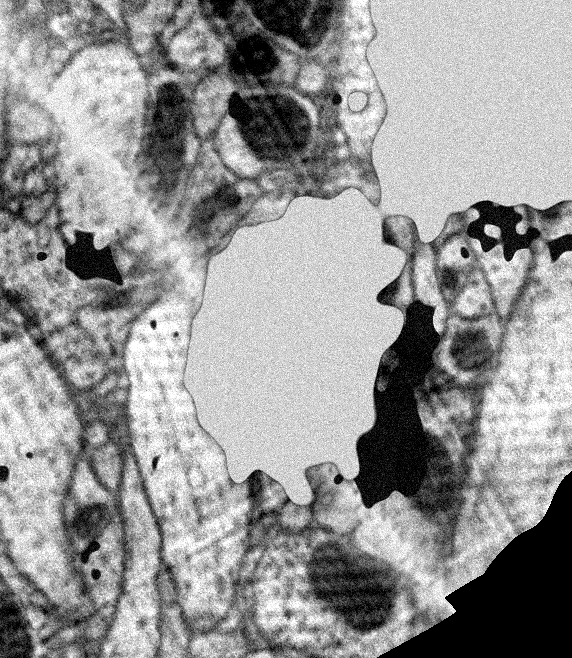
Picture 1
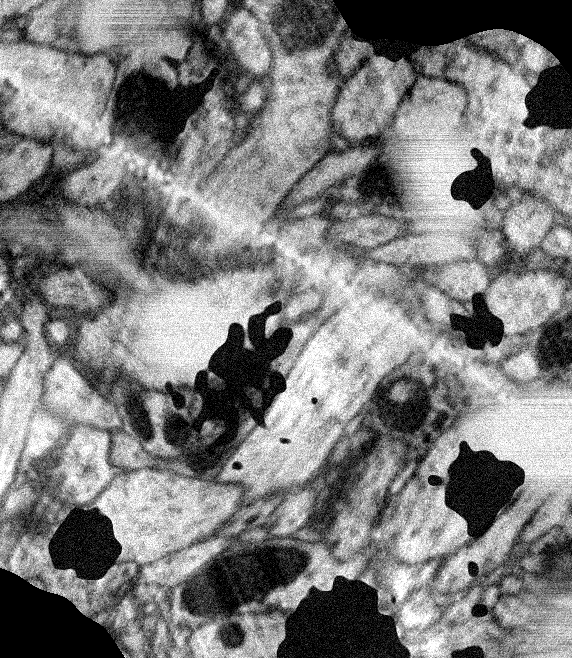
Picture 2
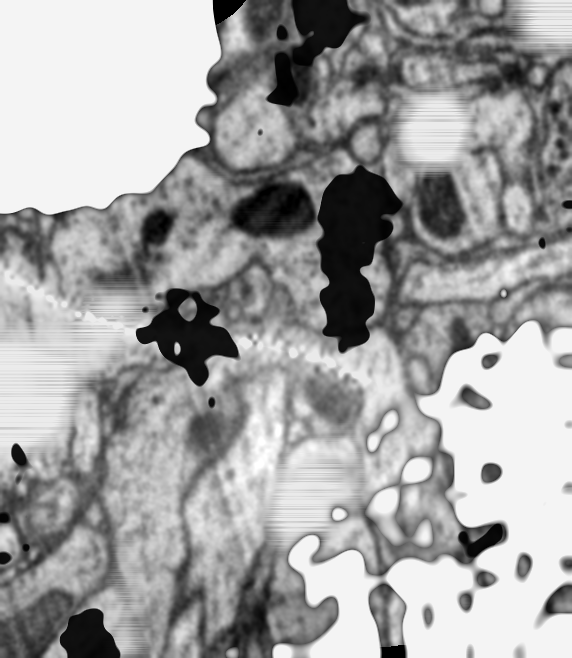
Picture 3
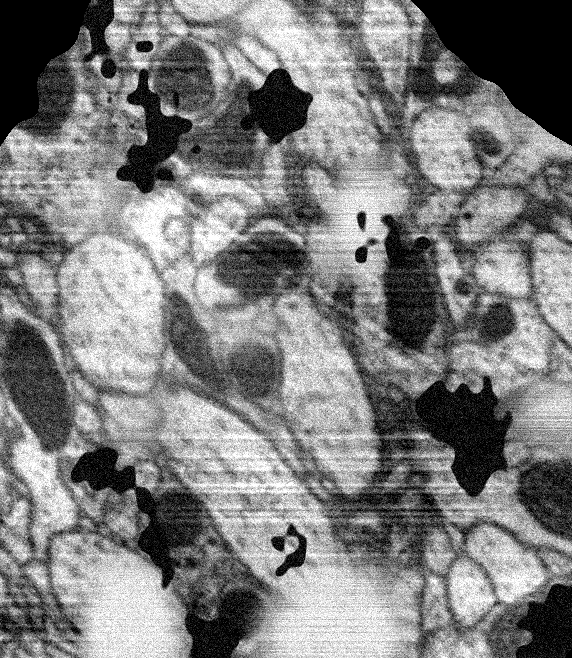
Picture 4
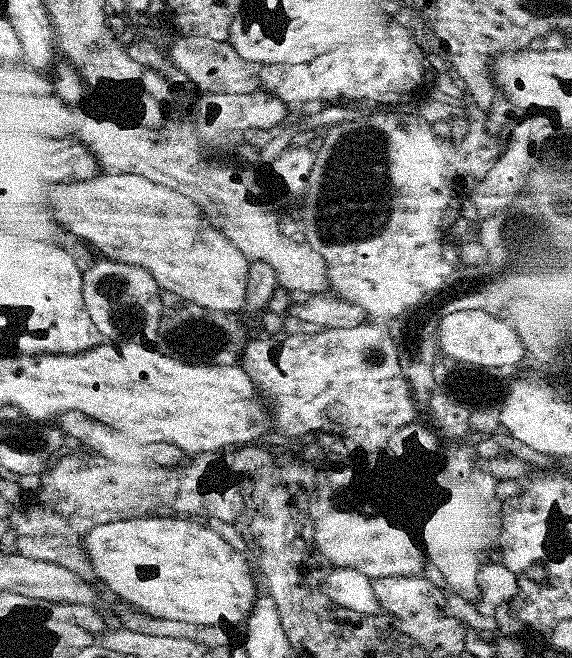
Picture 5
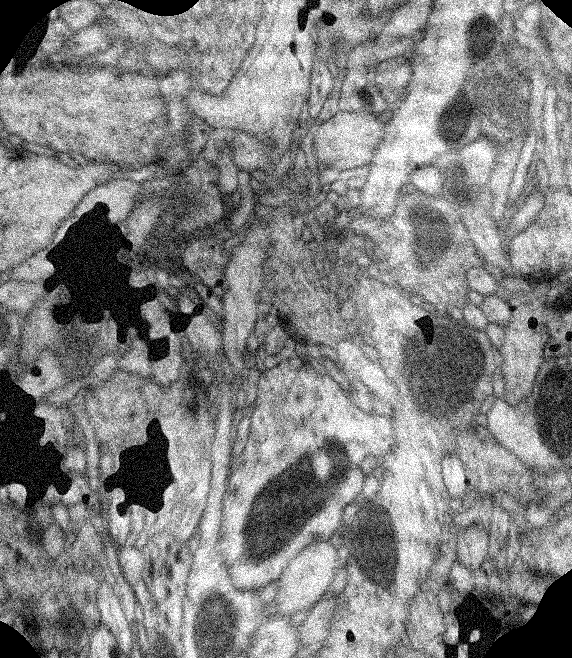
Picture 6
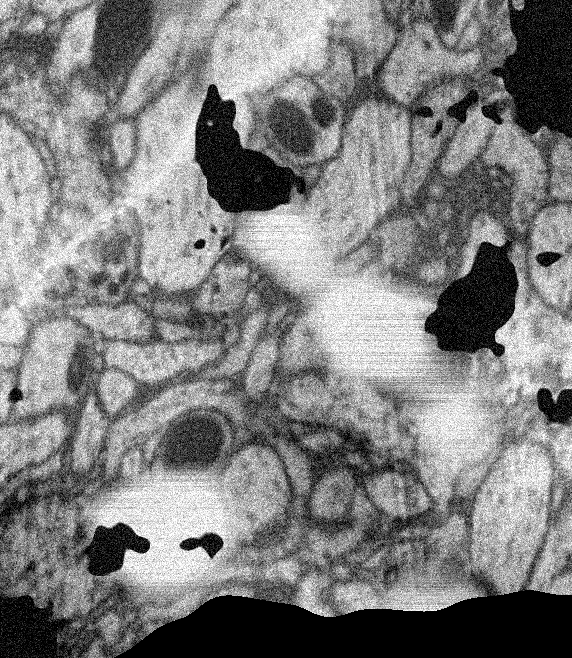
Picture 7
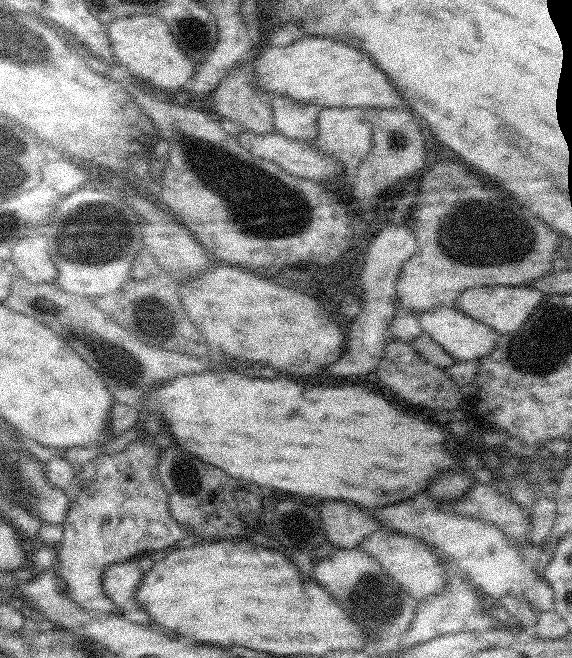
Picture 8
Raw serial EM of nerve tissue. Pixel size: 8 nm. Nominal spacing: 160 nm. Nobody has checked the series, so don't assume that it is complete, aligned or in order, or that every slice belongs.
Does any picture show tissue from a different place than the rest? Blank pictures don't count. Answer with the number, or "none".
6

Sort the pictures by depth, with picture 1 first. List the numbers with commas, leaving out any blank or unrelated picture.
1, 8, 4, 2, 7, 5, 3

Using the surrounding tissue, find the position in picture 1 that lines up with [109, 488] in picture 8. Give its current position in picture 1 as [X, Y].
[53, 239]

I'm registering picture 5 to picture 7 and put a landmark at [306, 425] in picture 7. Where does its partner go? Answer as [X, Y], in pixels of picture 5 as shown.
[426, 283]

